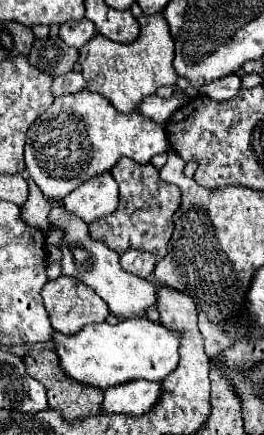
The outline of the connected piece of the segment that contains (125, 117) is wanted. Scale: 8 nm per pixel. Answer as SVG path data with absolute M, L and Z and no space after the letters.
M82 90L76 94L66 94L54 100L54 104L34 120L34 124L28 130L28 140L24 146L24 158L26 158L26 170L30 178L38 184L42 194L48 200L62 200L66 194L70 194L74 188L78 188L88 178L110 170L122 156L128 156L140 164L148 164L154 154L166 152L170 148L166 130L162 124L156 124L148 116L140 112L122 114L118 112L106 98L100 94Z

